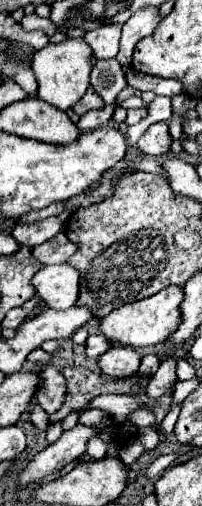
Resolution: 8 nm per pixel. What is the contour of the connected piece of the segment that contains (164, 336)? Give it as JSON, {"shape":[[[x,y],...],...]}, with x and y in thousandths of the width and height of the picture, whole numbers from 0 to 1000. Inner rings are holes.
{"shape":[[[832,565],[743,589],[713,589],[693,597],[653,597],[653,601],[614,601],[614,605],[574,609],[535,628],[495,632],[495,652],[515,664],[535,664],[545,672],[564,672],[604,684],[693,688],[693,684],[802,680],[832,672],[832,664],[901,636],[901,625],[891,625],[901,593],[911,593],[911,573],[891,565]]]}

